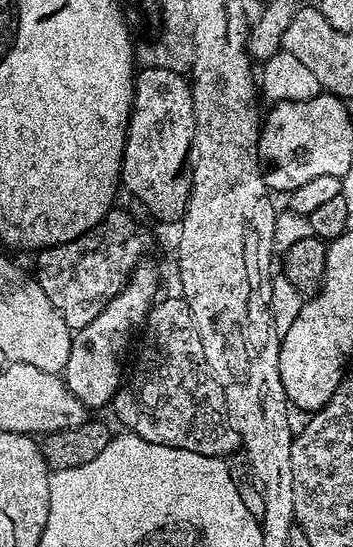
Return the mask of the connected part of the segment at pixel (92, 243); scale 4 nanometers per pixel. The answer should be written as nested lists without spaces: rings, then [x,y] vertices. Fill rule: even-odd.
[[[112,208],[106,214],[105,220],[95,230],[84,232],[84,236],[71,242],[56,244],[47,250],[37,251],[36,277],[40,288],[44,288],[44,296],[48,296],[48,300],[52,300],[54,309],[62,313],[64,324],[68,324],[68,328],[72,332],[84,328],[84,324],[92,324],[92,320],[96,320],[96,316],[100,316],[100,312],[106,307],[106,302],[115,298],[123,286],[127,285],[134,267],[143,261],[145,254],[142,253],[150,246],[150,234],[132,215],[133,213],[125,210]]]

